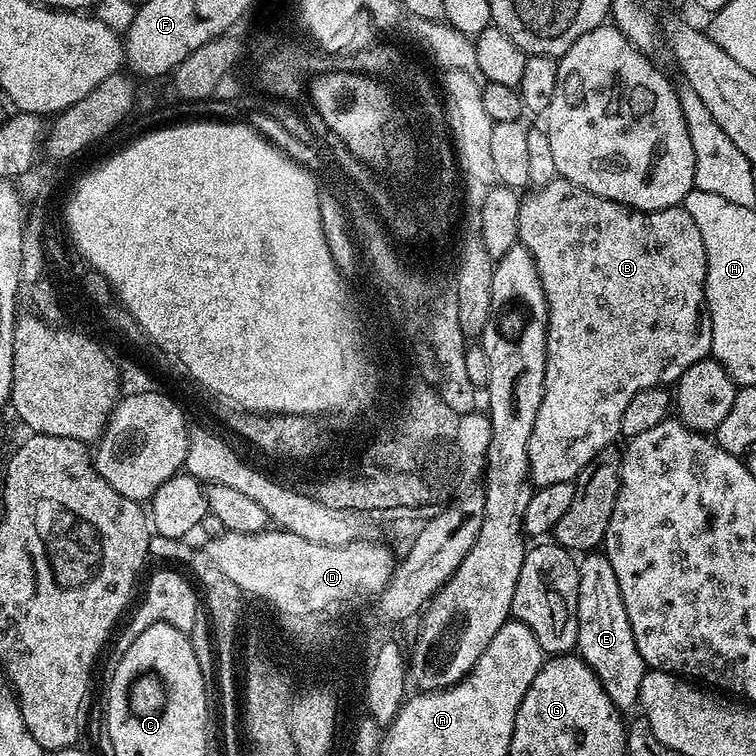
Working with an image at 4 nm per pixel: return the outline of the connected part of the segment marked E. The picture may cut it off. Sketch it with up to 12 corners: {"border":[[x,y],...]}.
{"border":[[603,551],[578,560],[575,651],[621,710],[646,671]]}

